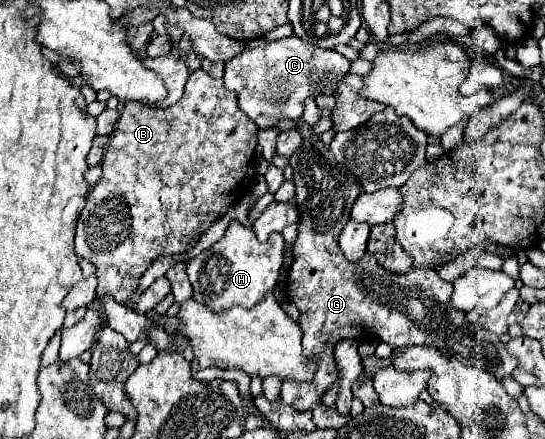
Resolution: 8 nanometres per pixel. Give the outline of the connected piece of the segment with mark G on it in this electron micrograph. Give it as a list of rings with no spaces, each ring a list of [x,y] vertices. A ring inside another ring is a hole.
[[[303,142],[301,148],[289,158],[289,166],[293,168],[293,184],[295,184],[295,200],[299,208],[299,236],[293,244],[293,264],[289,268],[289,278],[287,278],[287,292],[289,300],[297,306],[299,320],[297,324],[301,326],[303,332],[303,352],[307,352],[309,358],[317,358],[317,372],[313,374],[313,380],[309,384],[297,384],[293,380],[283,380],[291,382],[291,386],[281,386],[281,400],[291,404],[297,410],[313,410],[319,406],[323,394],[331,388],[331,384],[337,380],[337,368],[333,360],[333,348],[337,342],[345,338],[355,338],[355,340],[365,340],[365,338],[375,338],[381,342],[387,342],[391,348],[405,348],[405,346],[427,346],[435,348],[445,356],[459,358],[463,364],[469,366],[479,366],[487,368],[497,380],[503,376],[511,376],[517,360],[511,356],[505,348],[505,344],[491,332],[483,330],[481,326],[473,326],[465,320],[465,312],[457,312],[449,304],[449,296],[453,292],[453,286],[449,282],[443,282],[437,272],[429,268],[415,268],[405,274],[393,274],[385,270],[383,266],[377,264],[373,254],[365,254],[359,262],[349,262],[343,258],[339,250],[339,234],[343,226],[349,222],[351,206],[359,196],[359,186],[353,176],[347,172],[337,170],[331,166],[321,152],[311,146],[309,142]]]

